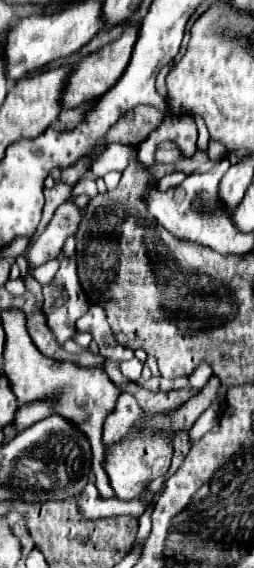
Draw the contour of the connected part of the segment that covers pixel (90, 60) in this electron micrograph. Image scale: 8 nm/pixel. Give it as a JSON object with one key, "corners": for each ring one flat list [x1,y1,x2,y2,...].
{"corners":[[135,21,131,27,127,27,121,37,117,41,111,41,107,45,103,45,99,51,83,57,73,73,69,75,67,79,67,89,63,93,63,109,75,109,75,107,81,107,83,103,91,101,91,99,97,99,99,95,105,95,117,81,119,81,119,75,123,75,123,71,127,69,127,63,131,61,131,51,135,47,135,39,139,37,139,25,141,21]]}

